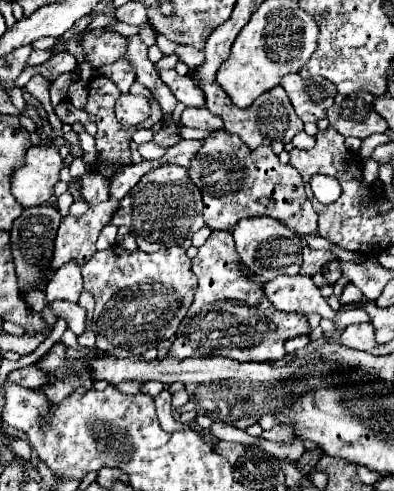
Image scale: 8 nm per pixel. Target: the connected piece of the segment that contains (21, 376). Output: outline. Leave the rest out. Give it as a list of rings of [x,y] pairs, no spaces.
[[[24,366],[24,368],[18,368],[18,370],[12,370],[8,374],[10,382],[18,382],[18,386],[30,386],[30,388],[36,388],[36,386],[42,386],[46,384],[46,374],[42,370],[38,370],[36,366]]]

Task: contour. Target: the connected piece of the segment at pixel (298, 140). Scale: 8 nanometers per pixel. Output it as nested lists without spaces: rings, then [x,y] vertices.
[[[300,132],[300,134],[294,136],[294,140],[292,140],[294,148],[300,148],[300,150],[310,150],[310,148],[314,146],[314,142],[316,142],[316,138],[314,138],[314,136],[308,136],[306,132]]]

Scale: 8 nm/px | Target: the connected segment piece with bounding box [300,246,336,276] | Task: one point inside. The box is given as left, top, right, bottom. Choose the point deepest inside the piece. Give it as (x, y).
(313, 259)

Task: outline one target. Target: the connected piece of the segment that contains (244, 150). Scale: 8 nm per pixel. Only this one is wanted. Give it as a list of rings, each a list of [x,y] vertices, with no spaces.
[[[218,130],[214,136],[206,138],[204,146],[196,154],[190,166],[190,178],[200,188],[204,200],[204,222],[212,230],[232,230],[234,224],[242,218],[250,216],[272,216],[288,228],[296,230],[300,238],[318,236],[318,214],[312,208],[312,202],[304,194],[304,182],[290,164],[282,164],[270,146],[248,148],[236,134],[228,134],[226,130]]]

